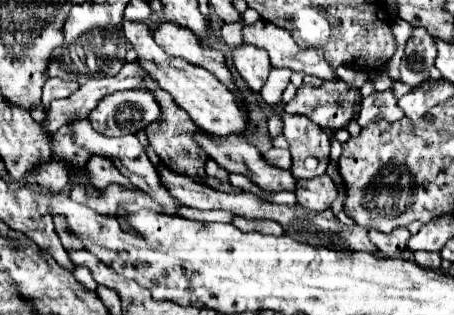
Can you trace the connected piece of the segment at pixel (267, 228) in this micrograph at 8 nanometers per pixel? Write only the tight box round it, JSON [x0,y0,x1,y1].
[252,220,284,236]

